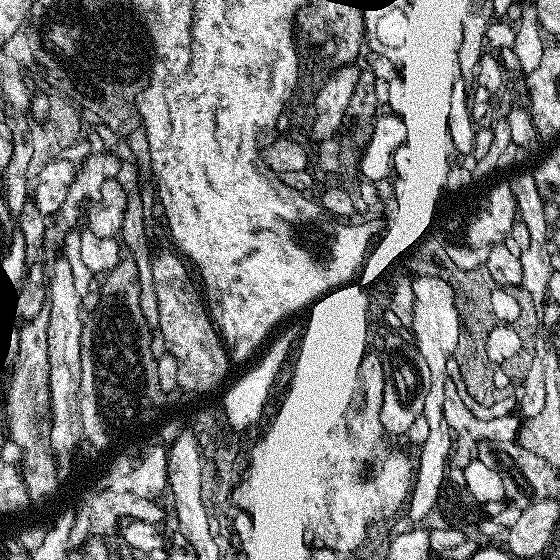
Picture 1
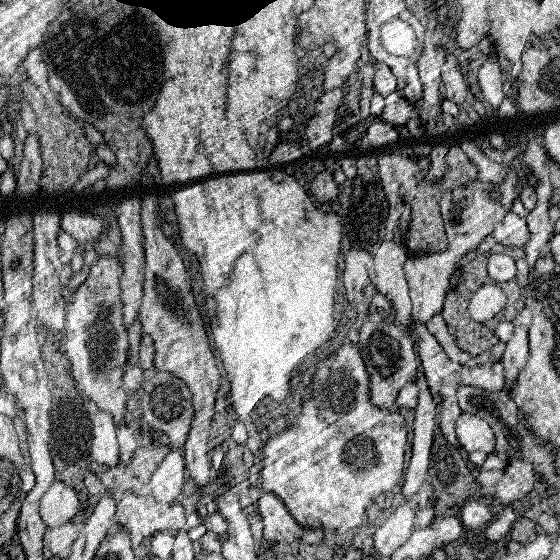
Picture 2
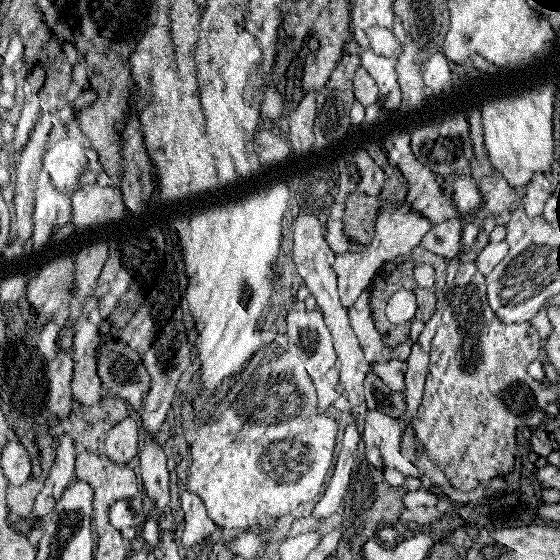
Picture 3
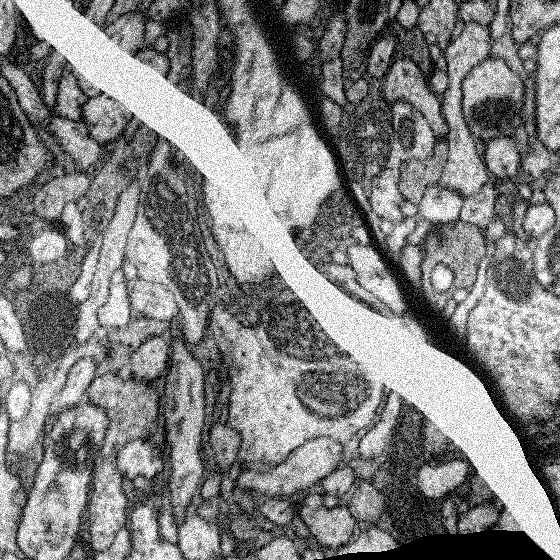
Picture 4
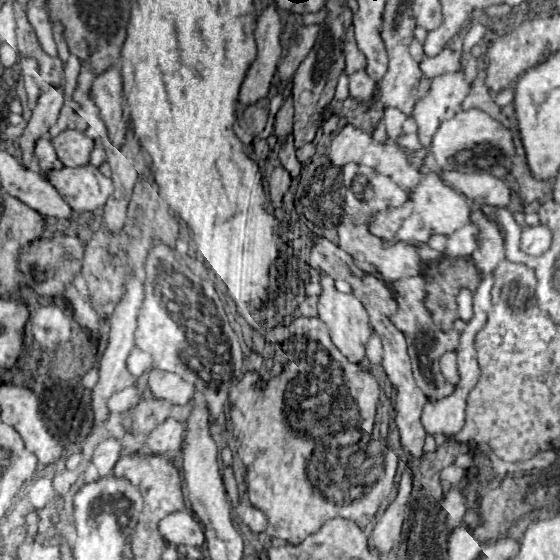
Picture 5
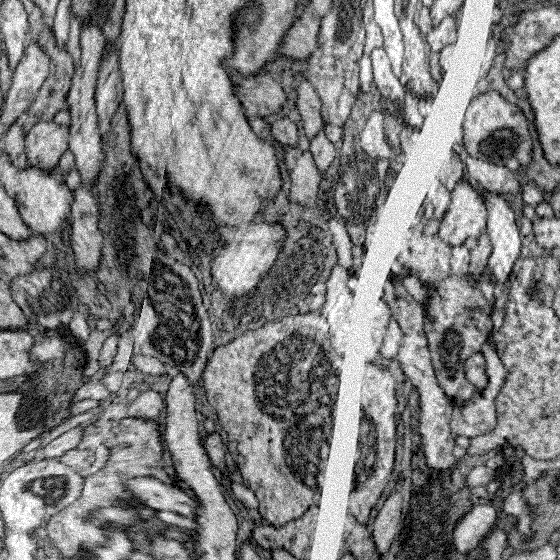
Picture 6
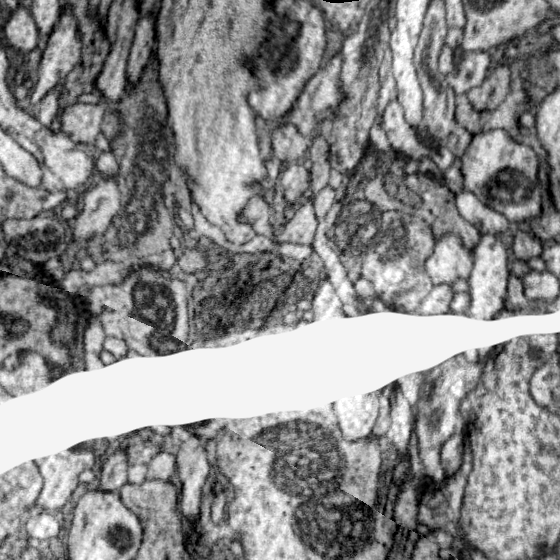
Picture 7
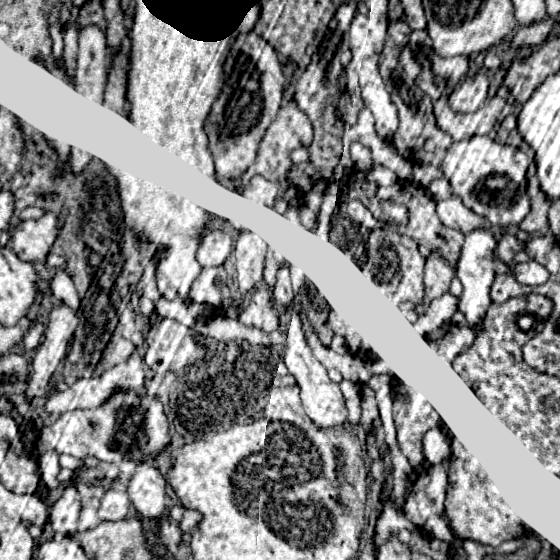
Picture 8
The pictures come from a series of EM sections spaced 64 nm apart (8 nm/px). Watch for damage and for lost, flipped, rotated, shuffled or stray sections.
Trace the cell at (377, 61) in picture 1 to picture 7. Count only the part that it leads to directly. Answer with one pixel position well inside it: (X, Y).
(389, 92)

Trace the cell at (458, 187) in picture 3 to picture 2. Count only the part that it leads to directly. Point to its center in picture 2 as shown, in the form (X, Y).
(529, 194)

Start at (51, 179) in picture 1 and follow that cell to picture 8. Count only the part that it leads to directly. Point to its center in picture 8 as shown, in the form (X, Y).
(31, 240)

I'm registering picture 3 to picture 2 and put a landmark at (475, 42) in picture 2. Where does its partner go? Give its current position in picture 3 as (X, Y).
(461, 48)

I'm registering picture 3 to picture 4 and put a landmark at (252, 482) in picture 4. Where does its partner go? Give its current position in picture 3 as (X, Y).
(219, 541)

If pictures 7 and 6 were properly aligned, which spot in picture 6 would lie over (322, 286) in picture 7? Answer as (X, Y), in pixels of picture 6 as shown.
(330, 262)

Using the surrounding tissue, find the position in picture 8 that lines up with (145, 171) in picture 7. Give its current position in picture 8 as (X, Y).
(98, 273)

